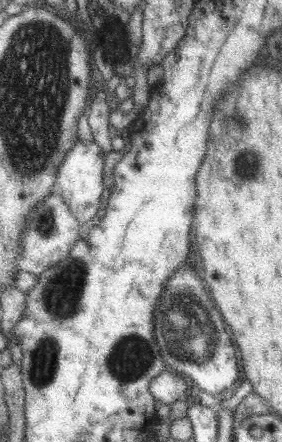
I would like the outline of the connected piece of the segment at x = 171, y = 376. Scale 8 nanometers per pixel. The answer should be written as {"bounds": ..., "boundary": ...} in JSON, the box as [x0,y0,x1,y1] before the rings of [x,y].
{"bounds":[149,369,190,404],"boundary":[[[166,369],[149,382],[149,391],[158,404],[170,404],[188,393],[190,380],[180,373]]]}

